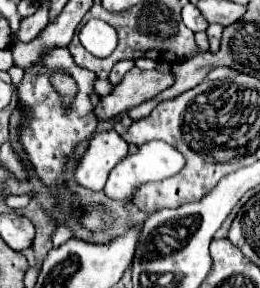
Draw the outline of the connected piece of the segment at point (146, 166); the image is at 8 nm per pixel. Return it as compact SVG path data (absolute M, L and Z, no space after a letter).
M146 142L140 146L138 154L128 156L116 164L110 172L104 192L118 200L128 200L132 190L142 182L164 180L180 172L184 166L184 156L166 142Z

